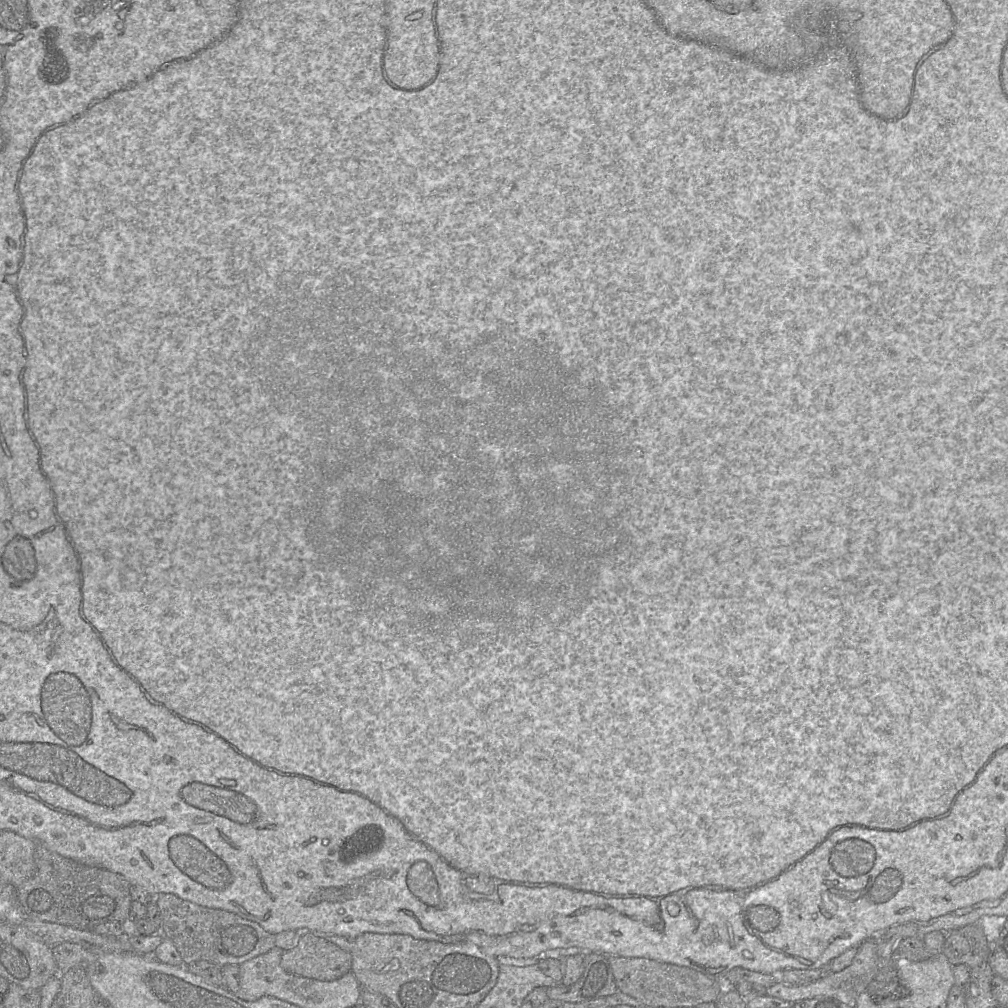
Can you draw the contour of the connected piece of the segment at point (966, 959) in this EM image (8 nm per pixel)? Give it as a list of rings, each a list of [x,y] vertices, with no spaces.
[[[972,923],[947,932],[942,953],[952,965],[977,967],[988,963],[990,943],[980,923]]]

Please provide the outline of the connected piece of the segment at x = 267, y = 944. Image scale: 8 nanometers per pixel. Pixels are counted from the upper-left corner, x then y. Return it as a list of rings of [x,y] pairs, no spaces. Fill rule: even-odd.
[[[171,893],[159,894],[154,900],[161,914],[161,934],[174,943],[185,965],[199,960],[219,966],[240,965],[275,947],[274,934],[232,912],[201,906]]]

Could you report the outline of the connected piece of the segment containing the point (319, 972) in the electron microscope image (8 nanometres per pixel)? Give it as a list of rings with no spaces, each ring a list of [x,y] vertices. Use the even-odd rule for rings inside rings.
[[[308,932],[301,936],[294,948],[283,952],[280,964],[286,972],[291,974],[319,981],[332,981],[351,971],[352,957],[350,952],[325,938]]]

